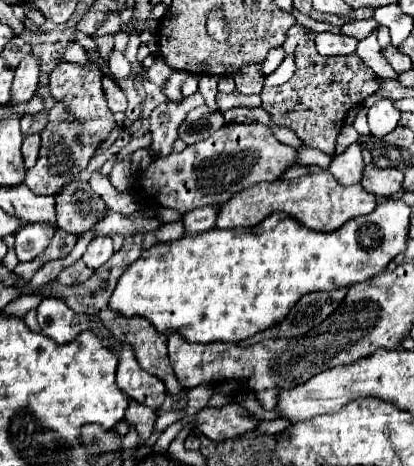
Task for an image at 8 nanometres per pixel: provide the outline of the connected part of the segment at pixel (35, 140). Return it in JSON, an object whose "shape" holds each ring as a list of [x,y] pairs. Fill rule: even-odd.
{"shape":[[[33,133],[33,135],[27,135],[23,139],[23,159],[25,159],[25,167],[31,169],[39,157],[39,149],[41,149],[41,135],[39,133]]]}

